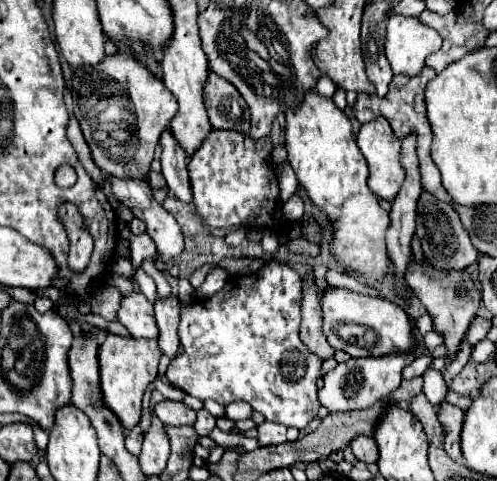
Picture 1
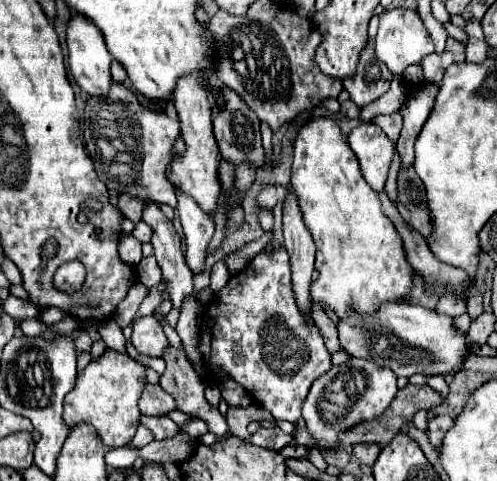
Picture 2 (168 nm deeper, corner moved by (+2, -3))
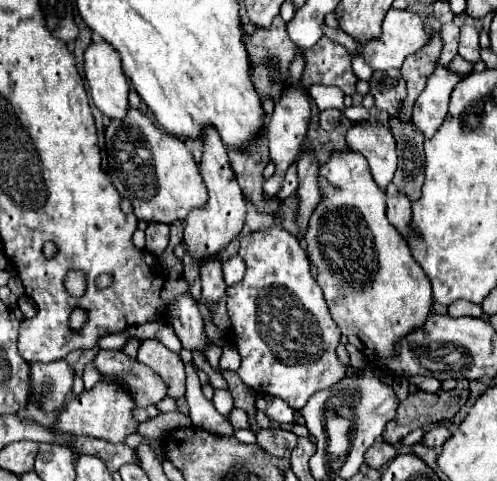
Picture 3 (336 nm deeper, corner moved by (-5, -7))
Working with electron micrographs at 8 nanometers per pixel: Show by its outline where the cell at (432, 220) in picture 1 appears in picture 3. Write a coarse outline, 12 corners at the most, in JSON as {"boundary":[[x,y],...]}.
{"boundary":[[390,116],[398,144],[394,184],[416,200],[424,184],[424,134]]}

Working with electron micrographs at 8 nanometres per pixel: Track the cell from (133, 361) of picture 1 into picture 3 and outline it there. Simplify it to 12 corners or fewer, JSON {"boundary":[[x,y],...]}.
{"boundary":[[100,380],[74,396],[54,430],[124,442],[132,396]]}

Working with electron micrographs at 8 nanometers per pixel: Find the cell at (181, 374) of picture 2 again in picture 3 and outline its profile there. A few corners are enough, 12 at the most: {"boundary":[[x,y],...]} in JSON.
{"boundary":[[242,408],[230,414],[234,428],[250,428],[248,414]]}

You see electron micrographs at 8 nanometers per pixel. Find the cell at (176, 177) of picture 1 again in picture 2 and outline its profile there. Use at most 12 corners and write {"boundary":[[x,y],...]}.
{"boundary":[[179,188],[185,260],[199,274],[215,232],[213,216]]}

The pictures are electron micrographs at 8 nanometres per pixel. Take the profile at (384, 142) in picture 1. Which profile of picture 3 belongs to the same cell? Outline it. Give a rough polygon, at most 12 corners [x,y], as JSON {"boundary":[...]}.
{"boundary":[[360,122],[346,146],[360,152],[380,188],[396,172],[396,140],[388,126]]}

